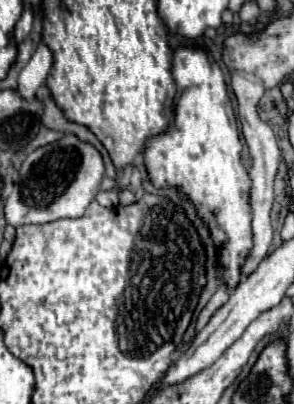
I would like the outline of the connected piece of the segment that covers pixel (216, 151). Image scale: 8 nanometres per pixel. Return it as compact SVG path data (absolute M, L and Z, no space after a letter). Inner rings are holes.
M178 47L172 57L172 77L178 87L178 101L174 109L174 125L166 133L154 135L146 141L144 165L156 187L176 187L182 189L198 207L198 213L210 225L214 245L220 247L222 279L234 289L240 283L240 269L252 249L252 211L250 211L250 177L242 165L240 151L242 143L236 129L236 117L232 101L228 97L224 73L220 65L204 51L194 47Z

